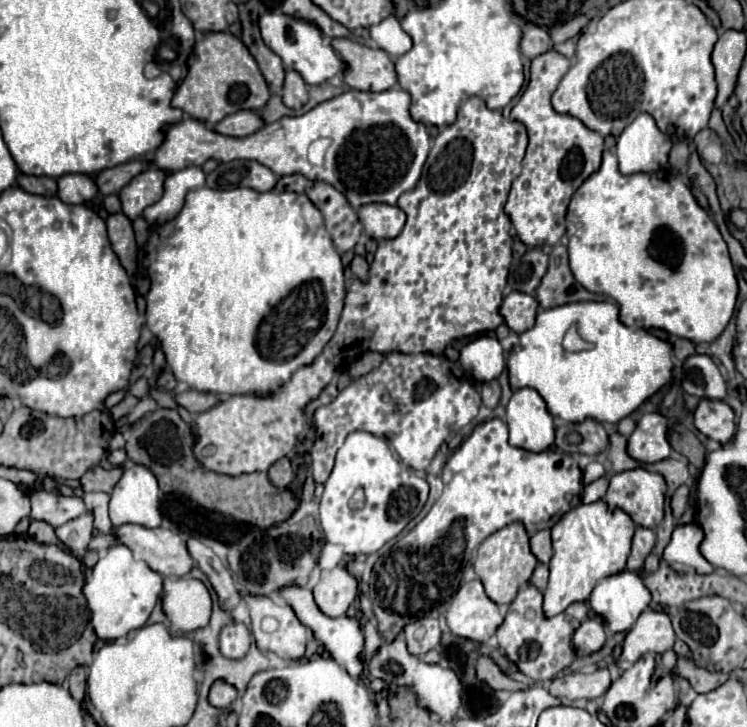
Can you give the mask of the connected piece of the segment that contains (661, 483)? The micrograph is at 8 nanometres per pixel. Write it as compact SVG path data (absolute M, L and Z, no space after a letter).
M632 469L610 477L610 487L604 495L604 501L608 503L610 509L626 511L636 525L656 527L664 519L664 493L666 493L666 481L660 473L652 473L646 469Z

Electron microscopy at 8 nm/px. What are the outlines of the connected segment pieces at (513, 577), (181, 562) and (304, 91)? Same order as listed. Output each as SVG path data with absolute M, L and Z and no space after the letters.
M510 523L504 529L492 533L488 539L484 539L484 543L478 547L478 553L474 559L474 571L476 571L478 579L482 581L486 595L494 603L502 605L502 603L514 601L518 589L530 581L530 575L532 575L536 563L538 563L538 559L530 551L530 539L528 539L524 525Z
M122 525L122 527L112 527L112 535L116 537L118 545L126 545L130 547L130 551L134 551L134 555L138 555L138 559L146 561L148 567L156 573L160 573L162 577L186 577L194 565L192 557L188 555L186 549L186 539L182 539L178 533L156 527L156 529L146 529L146 527L138 527L138 525Z
M286 71L282 101L290 109L300 109L308 101L308 85L296 71Z

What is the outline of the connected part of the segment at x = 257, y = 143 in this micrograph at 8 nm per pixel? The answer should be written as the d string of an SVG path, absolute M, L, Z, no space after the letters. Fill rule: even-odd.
M394 87L394 89L382 91L382 93L366 93L366 91L350 89L330 101L316 105L314 109L310 109L308 113L304 113L300 117L282 117L276 123L264 125L256 133L252 133L248 137L238 137L238 139L218 135L216 131L204 127L202 121L182 119L180 123L168 125L164 129L166 141L156 149L154 165L164 171L180 171L184 167L200 167L208 159L216 159L222 163L228 163L234 159L254 159L254 161L266 165L268 169L272 169L278 177L298 173L298 175L304 175L306 179L312 179L312 181L330 183L342 195L346 195L346 199L350 201L350 205L354 209L368 205L368 203L396 205L396 201L402 193L412 191L418 185L418 179L422 175L422 167L424 167L424 161L426 161L428 149L430 149L430 135L428 135L426 127L422 123L416 123L410 117L408 109L410 109L408 93L402 87ZM320 137L330 137L334 141L330 147L330 165L314 167L308 163L306 151L308 151L308 145Z

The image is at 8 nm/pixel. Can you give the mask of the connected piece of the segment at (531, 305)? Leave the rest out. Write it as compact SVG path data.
M512 291L510 295L506 295L500 307L504 323L518 335L534 325L536 311L538 301L534 299L534 295L522 295L520 291Z

